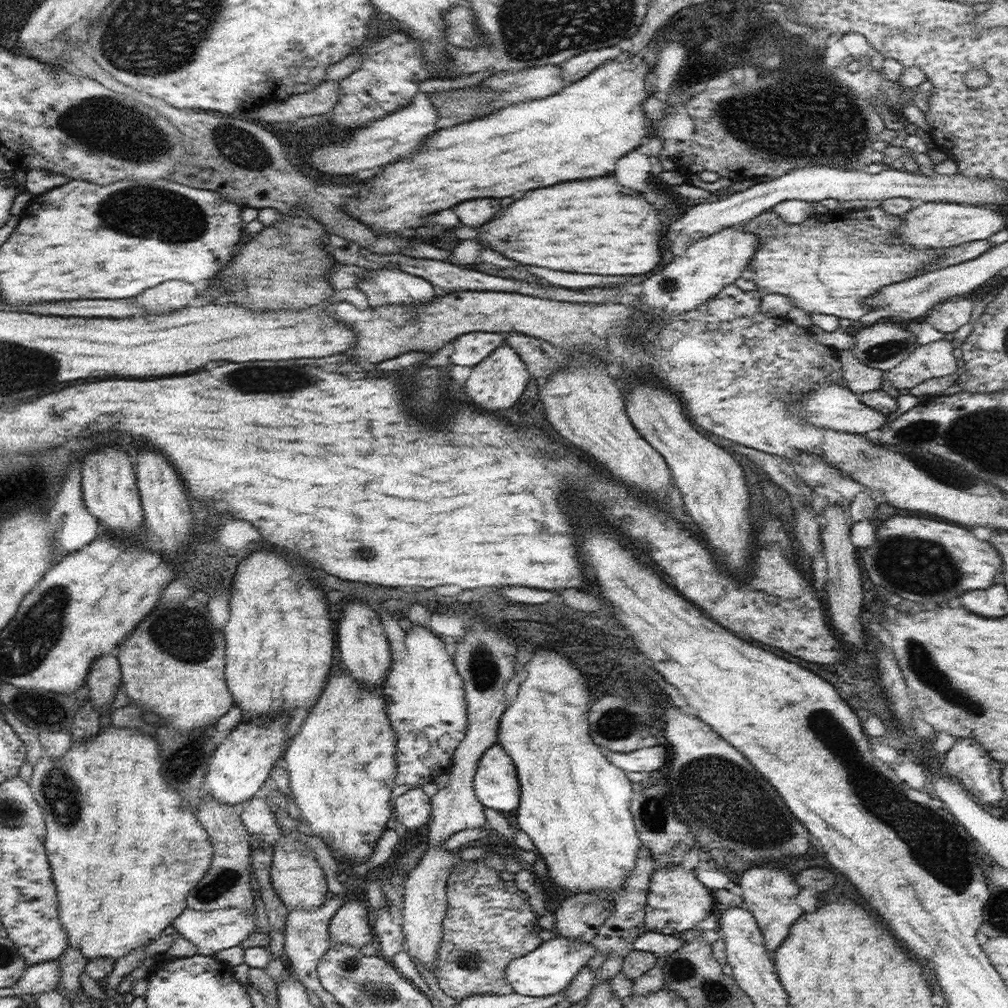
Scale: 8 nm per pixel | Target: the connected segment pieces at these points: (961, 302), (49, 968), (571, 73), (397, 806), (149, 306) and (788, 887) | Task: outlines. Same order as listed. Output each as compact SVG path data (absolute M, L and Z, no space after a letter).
M963 296L946 299L945 302L936 303L925 322L931 324L940 332L956 332L960 326L970 322L974 302Z
M57 958L50 962L30 965L16 986L17 995L32 994L31 998L34 999L34 994L37 992L52 992L59 986L60 975L61 970Z
M608 46L598 50L589 50L582 52L578 56L570 58L568 61L563 62L562 77L564 77L564 87L569 86L571 83L582 80L588 74L591 74L598 66L602 66L604 62L612 62L620 54L622 54L616 46Z
M422 787L409 789L395 798L394 810L402 825L420 828L431 819L431 798L422 791Z
M168 280L154 288L133 297L145 310L143 314L164 314L188 306L188 302L198 300L196 296L201 286L182 280Z
M772 862L764 864L744 866L746 872L740 878L740 886L744 898L743 906L754 915L763 934L765 947L769 950L770 958L773 959L775 950L778 950L778 947L788 938L790 926L802 914L802 908L797 903L800 888L798 888L796 875L790 873L788 867L777 867L777 864Z

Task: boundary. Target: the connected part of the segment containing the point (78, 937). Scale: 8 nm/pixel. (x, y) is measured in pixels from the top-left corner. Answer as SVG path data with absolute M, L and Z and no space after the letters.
M104 728L94 740L71 743L71 747L64 756L49 756L46 752L38 764L33 767L33 775L29 785L34 798L42 807L43 816L46 818L45 851L49 860L52 878L57 892L59 904L59 919L67 932L68 944L74 948L80 948L87 960L93 958L109 958L117 961L122 956L128 956L132 950L142 948L148 942L155 941L163 930L173 924L174 920L182 914L187 907L187 894L200 882L209 866L213 864L213 846L208 833L198 823L198 817L184 797L178 796L176 790L168 788L162 772L160 772L160 754L158 754L158 742L152 736L146 736L140 730L130 728Z

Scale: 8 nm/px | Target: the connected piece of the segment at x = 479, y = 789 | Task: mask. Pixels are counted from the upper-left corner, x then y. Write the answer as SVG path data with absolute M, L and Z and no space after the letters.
M500 743L484 751L473 780L478 800L499 812L517 810L521 797L516 765Z

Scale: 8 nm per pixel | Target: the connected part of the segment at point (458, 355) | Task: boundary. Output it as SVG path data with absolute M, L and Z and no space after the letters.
M470 332L452 342L454 351L450 356L452 364L458 366L476 366L493 350L505 343L503 333Z

